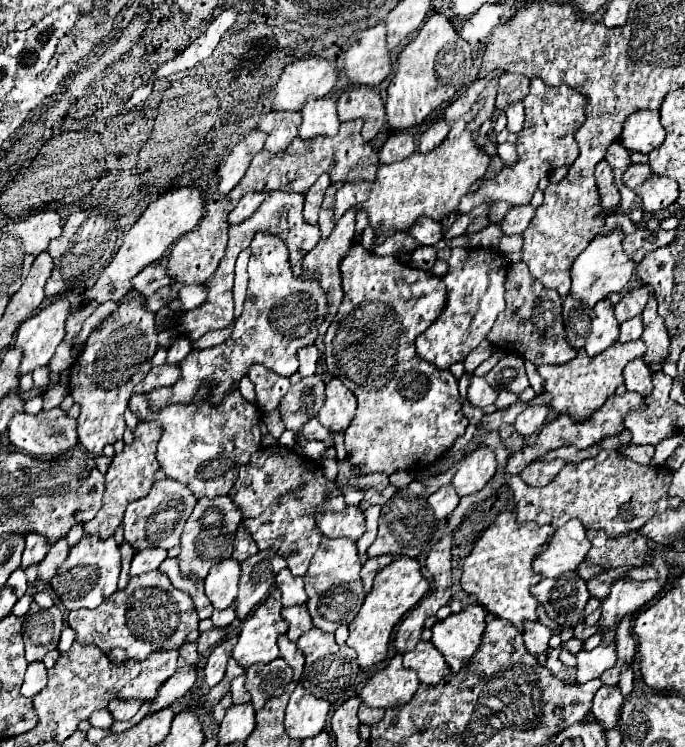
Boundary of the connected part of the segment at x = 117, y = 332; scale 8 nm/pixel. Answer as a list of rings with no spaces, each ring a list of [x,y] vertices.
[[[142,300],[120,302],[120,308],[86,340],[80,358],[70,368],[70,394],[80,404],[78,442],[92,454],[102,454],[106,444],[122,440],[124,410],[134,386],[150,372],[150,358],[158,348],[154,314],[144,310]]]

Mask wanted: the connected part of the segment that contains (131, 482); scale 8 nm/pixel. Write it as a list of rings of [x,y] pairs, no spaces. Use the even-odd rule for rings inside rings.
[[[138,424],[138,428],[134,430],[134,442],[130,446],[124,446],[124,452],[120,456],[114,456],[114,460],[106,472],[104,504],[102,504],[100,512],[96,514],[96,518],[92,518],[90,522],[84,522],[84,534],[88,534],[88,536],[92,536],[92,534],[112,536],[124,518],[126,506],[132,500],[146,496],[146,492],[154,484],[152,482],[154,472],[158,470],[158,462],[156,462],[158,440],[160,440],[160,426],[158,424]]]

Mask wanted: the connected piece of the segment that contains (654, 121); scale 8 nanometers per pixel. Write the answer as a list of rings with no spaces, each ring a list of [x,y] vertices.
[[[638,110],[630,114],[622,130],[622,146],[626,150],[636,150],[648,154],[664,140],[664,128],[660,124],[660,114],[652,110]]]

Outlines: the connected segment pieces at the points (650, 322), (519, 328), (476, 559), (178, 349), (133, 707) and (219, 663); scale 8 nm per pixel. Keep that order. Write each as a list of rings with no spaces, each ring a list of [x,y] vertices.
[[[650,296],[648,304],[642,312],[642,322],[644,322],[644,334],[642,334],[642,342],[646,344],[646,354],[644,354],[644,362],[648,366],[652,364],[660,364],[668,360],[668,332],[664,328],[664,320],[658,316],[656,312],[656,298]]]
[[[524,262],[510,264],[510,268],[508,268],[508,276],[506,276],[506,310],[496,318],[492,330],[488,332],[488,340],[494,346],[498,346],[506,352],[522,354],[522,358],[530,360],[536,366],[540,366],[540,364],[566,364],[576,356],[576,350],[566,340],[566,332],[564,332],[564,324],[562,324],[562,298],[560,298],[560,294],[556,290],[544,288],[528,272],[528,266]]]
[[[512,512],[498,514],[494,524],[490,524],[476,540],[472,552],[464,558],[462,568],[462,590],[474,594],[478,602],[486,606],[488,612],[492,612],[498,618],[510,620],[518,630],[524,628],[522,622],[536,620],[538,602],[530,590],[534,584],[542,580],[542,576],[532,570],[532,562],[538,554],[542,554],[548,548],[548,542],[556,532],[550,524],[532,524],[532,528],[530,524],[526,526],[520,524]]]
[[[178,338],[178,340],[174,340],[172,346],[170,346],[166,362],[170,362],[170,364],[178,364],[190,350],[192,350],[190,340],[188,340],[188,338]]]
[[[112,700],[108,704],[108,710],[114,716],[114,720],[122,722],[122,720],[130,720],[140,710],[142,704],[144,704],[142,700]]]
[[[224,638],[218,646],[214,646],[214,650],[210,652],[210,656],[206,658],[206,666],[204,666],[204,678],[206,684],[212,688],[216,686],[226,672],[226,662],[232,656],[232,648],[236,644],[236,638]]]

